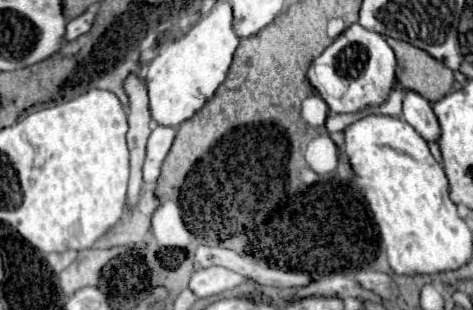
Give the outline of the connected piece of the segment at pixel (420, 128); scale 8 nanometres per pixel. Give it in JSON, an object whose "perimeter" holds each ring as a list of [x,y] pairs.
{"perimeter":[[[405,92],[403,98],[403,118],[409,122],[427,142],[439,142],[441,138],[441,126],[439,120],[431,108],[431,104],[415,94],[415,92]]]}

